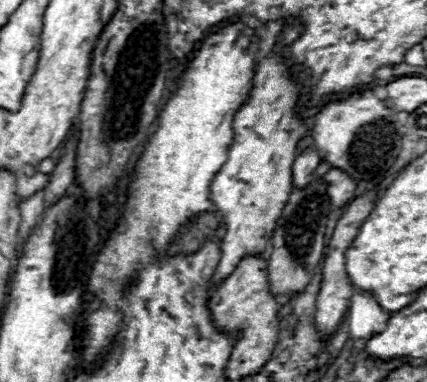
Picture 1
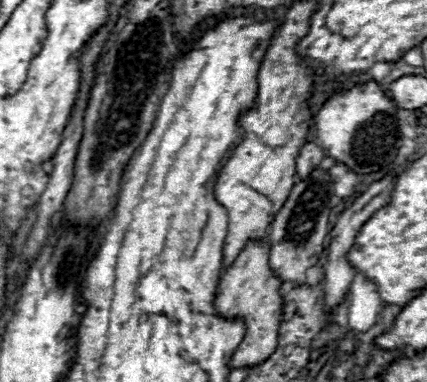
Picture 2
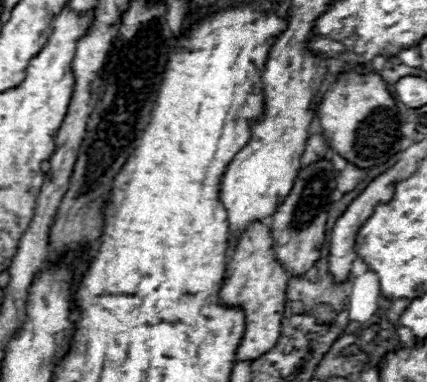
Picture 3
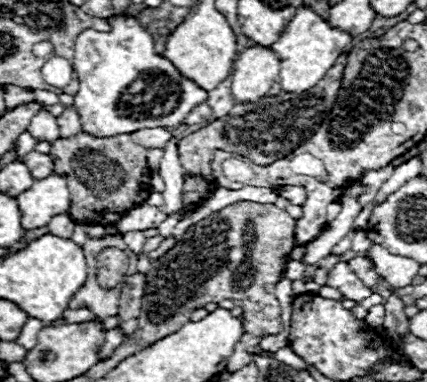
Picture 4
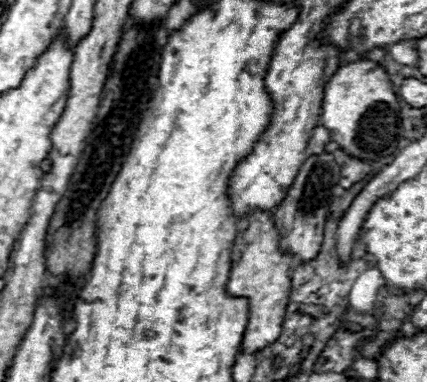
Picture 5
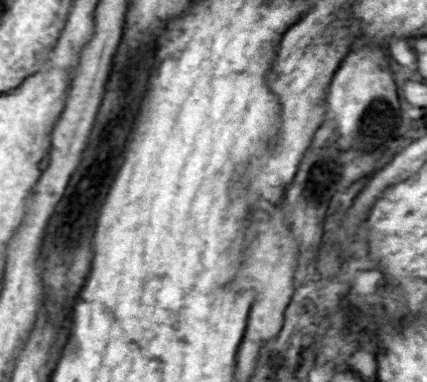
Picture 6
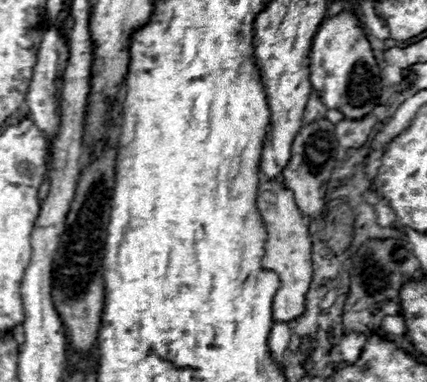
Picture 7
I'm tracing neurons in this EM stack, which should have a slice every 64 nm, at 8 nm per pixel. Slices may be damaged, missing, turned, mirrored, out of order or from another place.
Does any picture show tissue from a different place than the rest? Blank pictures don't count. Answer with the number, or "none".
4

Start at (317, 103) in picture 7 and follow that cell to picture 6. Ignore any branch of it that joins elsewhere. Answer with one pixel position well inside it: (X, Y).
(325, 137)

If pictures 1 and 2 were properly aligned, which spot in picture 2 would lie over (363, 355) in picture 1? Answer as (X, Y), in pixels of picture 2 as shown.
(363, 355)

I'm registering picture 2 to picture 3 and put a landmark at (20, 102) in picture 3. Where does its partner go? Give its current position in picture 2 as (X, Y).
(20, 102)

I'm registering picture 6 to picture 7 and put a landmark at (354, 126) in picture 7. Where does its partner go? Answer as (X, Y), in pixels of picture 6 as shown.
(364, 155)

